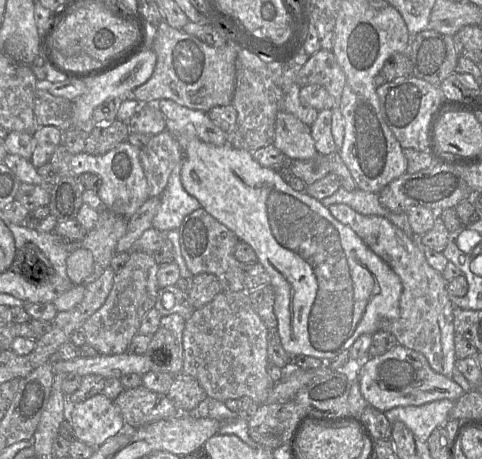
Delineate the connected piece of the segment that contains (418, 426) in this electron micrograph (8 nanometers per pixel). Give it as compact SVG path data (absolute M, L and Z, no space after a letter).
M441 399L419 406L399 406L386 412L391 424L404 423L421 441L427 442L432 431L447 422L455 401Z

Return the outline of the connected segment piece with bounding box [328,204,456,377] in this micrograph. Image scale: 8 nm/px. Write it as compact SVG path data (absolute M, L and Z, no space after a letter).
M346 204L328 207L334 218L349 226L362 241L399 276L402 293L399 301L399 317L381 320L379 330L393 334L397 343L414 350L427 359L437 373L452 377L455 368L454 309L448 291L448 282L442 273L432 268L417 240L410 239L387 218L376 215L362 215Z

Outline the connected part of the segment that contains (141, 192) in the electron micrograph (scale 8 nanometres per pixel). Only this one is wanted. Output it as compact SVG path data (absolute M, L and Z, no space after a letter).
M125 141L103 155L91 155L85 152L75 154L70 160L71 174L96 174L101 180L97 191L103 208L126 219L130 218L150 197L149 186L140 163L140 148Z

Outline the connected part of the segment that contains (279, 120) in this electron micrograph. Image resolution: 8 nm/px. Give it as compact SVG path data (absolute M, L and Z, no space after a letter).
M287 112L276 115L273 145L292 159L307 160L318 153L310 126Z

